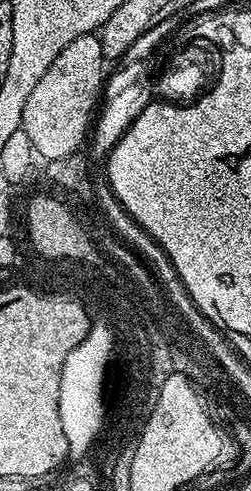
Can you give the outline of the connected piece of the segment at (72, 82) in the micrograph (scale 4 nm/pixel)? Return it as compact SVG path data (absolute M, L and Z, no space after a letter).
M88 33L79 35L79 39L74 39L72 43L67 43L67 47L63 47L63 51L55 55L55 63L51 63L51 67L43 71L39 83L35 83L31 95L27 95L27 103L23 103L20 127L23 131L27 131L34 154L38 158L43 157L46 162L63 159L64 156L78 152L86 144L91 133L91 122L94 120L95 110L103 93L103 82L107 77L105 65L107 59L103 55L100 36Z

